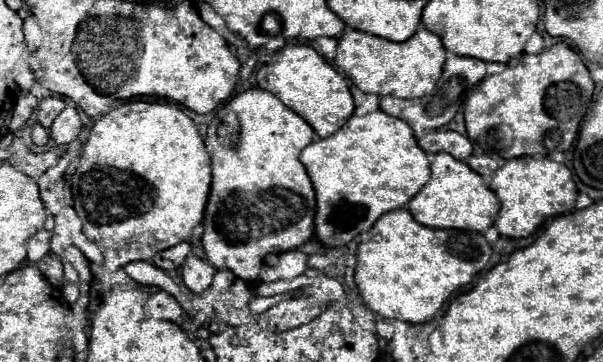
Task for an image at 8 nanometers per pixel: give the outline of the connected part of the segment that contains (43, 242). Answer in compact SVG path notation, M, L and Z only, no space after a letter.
M38 230L34 236L30 236L28 238L28 244L26 244L26 248L28 248L28 260L30 262L38 262L38 260L42 260L46 254L48 254L48 250L50 250L50 232L46 232L46 230Z

